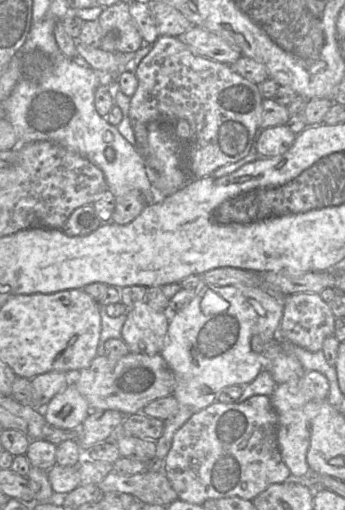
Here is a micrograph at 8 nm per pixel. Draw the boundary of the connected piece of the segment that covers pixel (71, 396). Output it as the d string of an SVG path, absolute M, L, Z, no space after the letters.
M71 383L54 396L42 412L48 425L65 430L78 430L91 410L87 400Z

